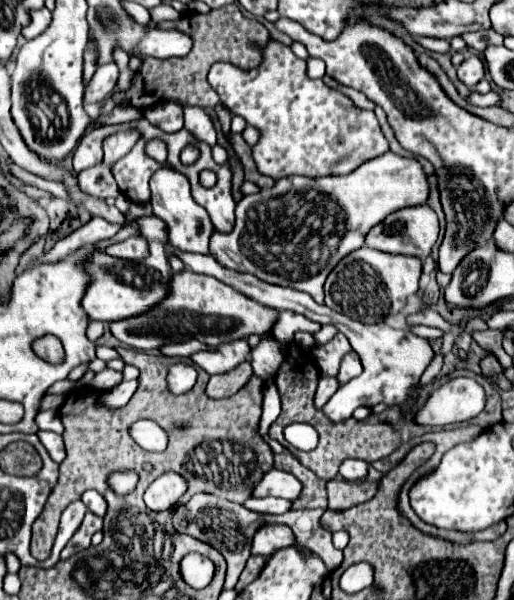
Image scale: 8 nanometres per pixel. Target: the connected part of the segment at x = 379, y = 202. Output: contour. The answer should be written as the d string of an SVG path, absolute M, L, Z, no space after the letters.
M386 152L346 176L324 176L324 178L306 178L290 176L280 178L270 190L244 196L236 206L236 226L230 234L214 232L210 240L210 254L222 262L222 266L232 270L242 270L258 276L264 282L290 286L302 292L308 292L316 302L324 302L324 280L330 270L352 250L364 246L364 238L372 226L382 222L388 214L406 208L424 204L428 198L428 182L422 166L414 158L402 158L392 152Z

